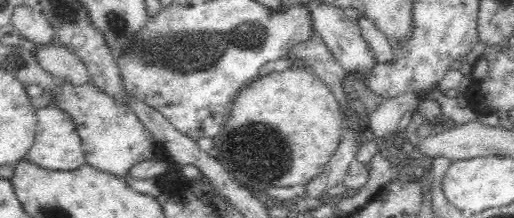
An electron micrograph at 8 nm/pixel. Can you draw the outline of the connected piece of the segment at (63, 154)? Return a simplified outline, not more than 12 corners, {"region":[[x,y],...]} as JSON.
{"region":[[37,109],[27,161],[72,172],[87,164],[74,121]]}

